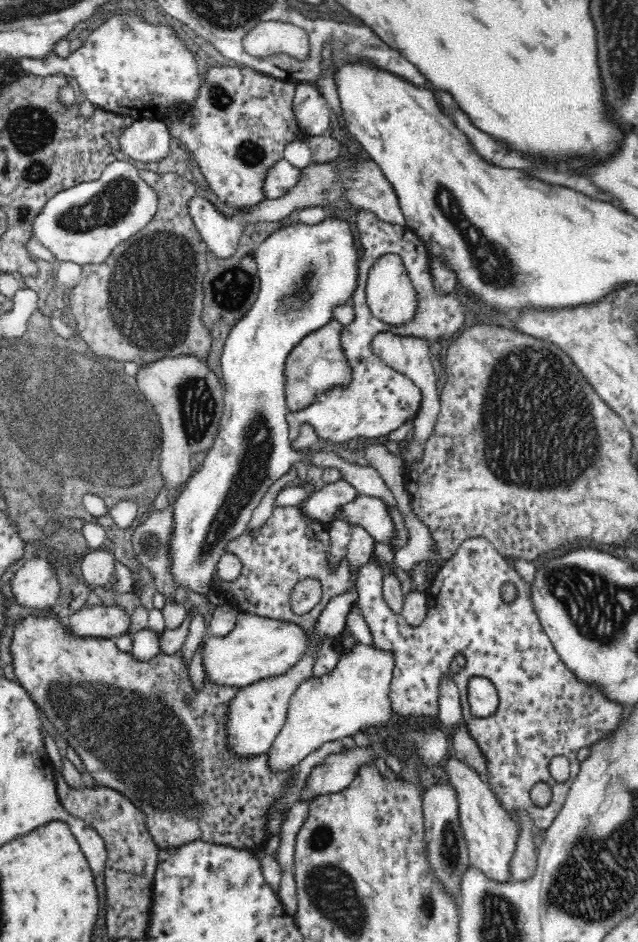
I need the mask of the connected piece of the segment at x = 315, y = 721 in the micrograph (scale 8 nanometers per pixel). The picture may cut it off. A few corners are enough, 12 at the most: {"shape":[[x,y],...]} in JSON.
{"shape":[[356,643],[298,684],[271,765],[392,720],[391,656]]}

